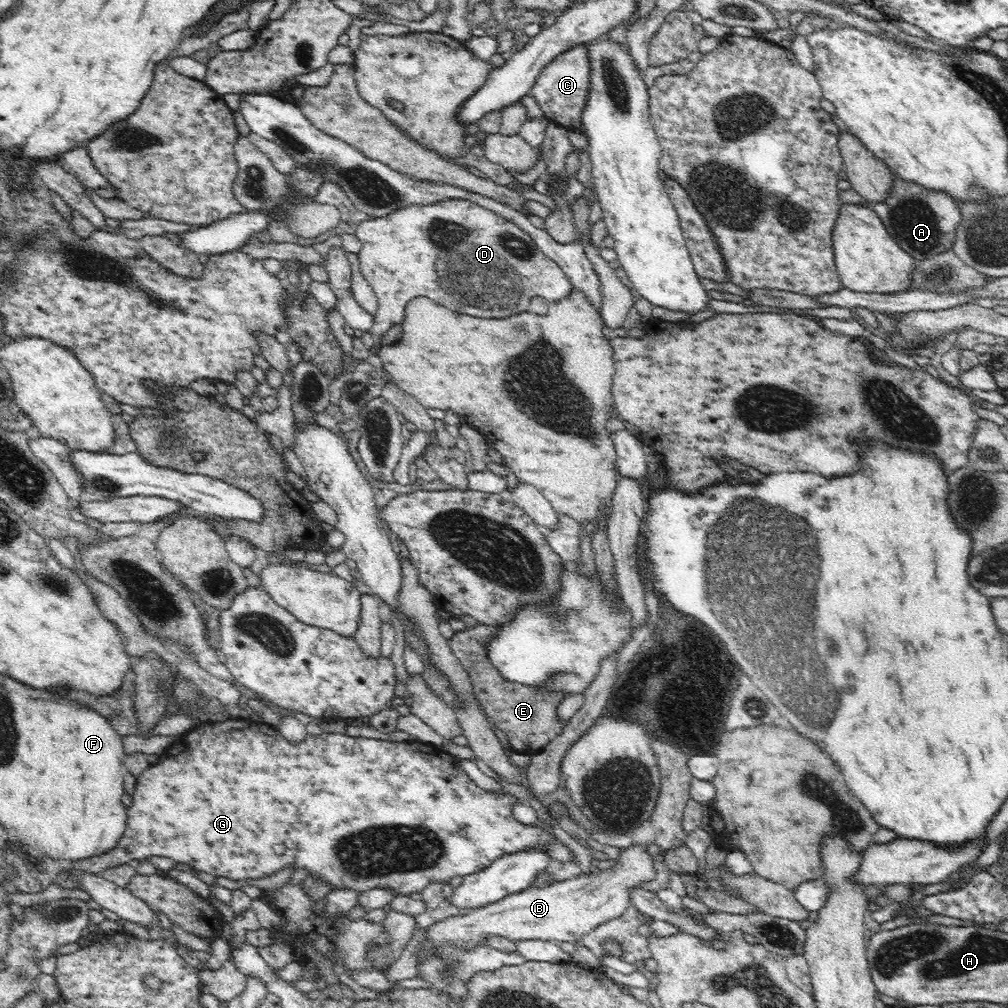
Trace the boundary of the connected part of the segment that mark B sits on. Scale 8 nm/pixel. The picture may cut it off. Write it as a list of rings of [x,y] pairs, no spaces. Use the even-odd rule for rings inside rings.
[[[641,844],[636,845],[635,847],[626,847],[621,848],[623,849],[623,855],[620,859],[614,860],[610,859],[608,863],[612,864],[612,868],[607,870],[601,870],[599,872],[591,872],[589,875],[586,875],[582,873],[579,877],[575,877],[573,879],[566,879],[563,881],[560,880],[554,880],[552,884],[546,884],[546,886],[540,886],[538,888],[537,886],[533,885],[530,886],[530,888],[526,888],[526,890],[522,890],[522,892],[516,892],[516,894],[508,894],[504,900],[496,900],[496,902],[492,902],[492,904],[486,904],[486,906],[480,906],[480,908],[468,908],[468,910],[464,911],[460,915],[456,915],[453,917],[448,917],[447,919],[443,921],[438,921],[437,923],[434,923],[433,925],[429,926],[425,932],[425,935],[427,936],[427,940],[424,940],[424,942],[420,945],[420,950],[417,952],[417,958],[418,959],[438,959],[438,951],[440,951],[440,956],[442,956],[442,949],[444,946],[442,944],[449,944],[452,948],[458,948],[458,950],[468,950],[468,948],[474,948],[474,946],[484,946],[484,942],[490,938],[490,936],[502,936],[502,938],[508,938],[508,940],[511,940],[512,942],[516,942],[516,940],[550,940],[550,942],[571,942],[574,943],[575,946],[578,946],[576,942],[580,940],[581,936],[584,936],[586,932],[592,932],[594,930],[594,927],[600,926],[600,924],[606,924],[608,920],[614,920],[614,918],[620,918],[624,912],[627,910],[633,909],[630,895],[629,895],[629,889],[632,887],[638,887],[640,882],[646,882],[649,880],[652,880],[655,878],[654,873],[654,864],[652,863],[652,856],[644,849],[644,846]]]

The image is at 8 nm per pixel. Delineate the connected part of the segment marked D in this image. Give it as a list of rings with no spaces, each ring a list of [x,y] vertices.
[[[468,200],[410,204],[388,216],[361,222],[355,235],[362,242],[362,250],[358,252],[360,271],[378,297],[378,310],[369,330],[375,339],[394,324],[400,324],[406,304],[418,296],[432,299],[454,312],[491,318],[526,312],[535,296],[555,302],[573,290],[562,267],[528,233]]]

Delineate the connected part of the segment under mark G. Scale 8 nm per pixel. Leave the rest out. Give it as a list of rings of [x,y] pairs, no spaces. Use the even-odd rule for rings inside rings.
[[[228,715],[228,722],[222,724],[208,724],[192,730],[186,734],[178,744],[174,744],[168,754],[162,758],[158,766],[142,770],[142,776],[138,778],[136,792],[132,798],[132,806],[128,808],[126,816],[126,828],[122,832],[122,838],[114,846],[114,850],[86,858],[86,860],[72,860],[72,868],[61,870],[55,878],[56,885],[66,888],[76,888],[77,882],[71,878],[74,870],[89,872],[100,875],[104,868],[114,868],[122,864],[130,864],[130,860],[144,860],[150,856],[164,856],[172,858],[176,862],[184,862],[191,865],[196,871],[201,870],[212,874],[212,876],[222,876],[230,880],[256,880],[256,878],[266,878],[274,874],[280,868],[303,868],[308,874],[311,872],[320,882],[326,882],[332,888],[351,888],[357,893],[370,888],[389,888],[395,894],[410,896],[412,892],[421,892],[430,882],[441,882],[445,887],[452,886],[462,876],[468,876],[472,872],[480,872],[488,868],[498,856],[518,852],[518,850],[530,850],[539,848],[548,856],[556,860],[570,862],[574,861],[572,851],[564,844],[560,843],[551,829],[547,826],[526,825],[514,819],[512,808],[517,802],[523,802],[510,793],[490,792],[479,788],[462,768],[457,760],[453,758],[439,746],[429,743],[414,742],[402,743],[380,739],[370,739],[364,737],[350,737],[343,733],[325,733],[321,735],[309,735],[306,740],[299,743],[291,743],[282,740],[282,735],[278,736],[275,727],[261,721],[236,719]]]

